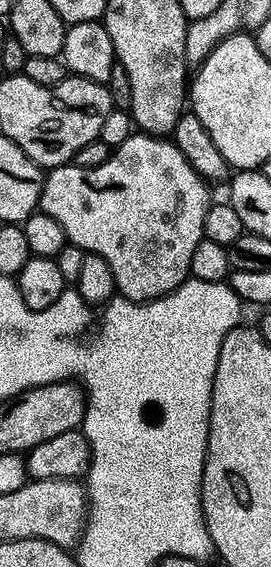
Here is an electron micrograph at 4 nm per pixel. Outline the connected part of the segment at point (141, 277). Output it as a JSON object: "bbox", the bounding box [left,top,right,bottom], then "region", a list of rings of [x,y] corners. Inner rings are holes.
{"bbox":[39,133,210,303],"region":[[[133,133],[126,141],[122,141],[120,147],[115,148],[109,154],[108,160],[102,165],[97,167],[65,165],[51,168],[44,177],[39,210],[45,211],[50,217],[54,217],[54,221],[58,221],[58,225],[62,225],[71,246],[80,247],[90,255],[102,256],[106,265],[110,265],[110,273],[114,273],[117,292],[123,298],[133,299],[135,303],[146,303],[149,299],[160,299],[163,295],[169,295],[174,288],[180,287],[184,284],[185,279],[189,278],[190,257],[194,257],[194,249],[198,249],[201,239],[204,238],[204,222],[210,206],[208,190],[210,190],[209,184],[194,170],[190,161],[186,161],[186,157],[182,157],[182,153],[176,147],[175,142],[155,135]]]}

